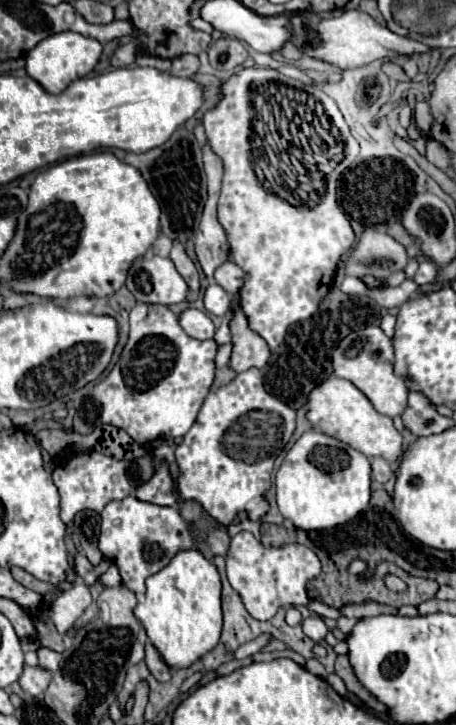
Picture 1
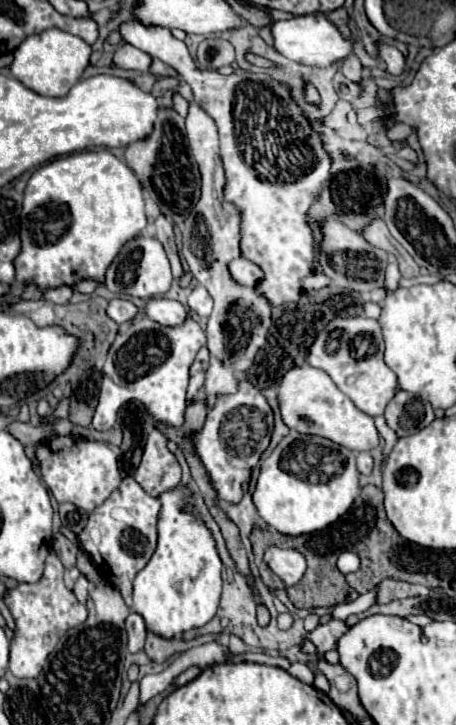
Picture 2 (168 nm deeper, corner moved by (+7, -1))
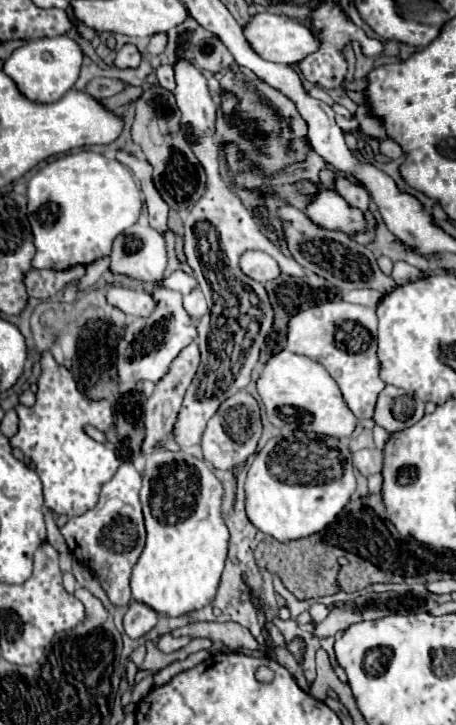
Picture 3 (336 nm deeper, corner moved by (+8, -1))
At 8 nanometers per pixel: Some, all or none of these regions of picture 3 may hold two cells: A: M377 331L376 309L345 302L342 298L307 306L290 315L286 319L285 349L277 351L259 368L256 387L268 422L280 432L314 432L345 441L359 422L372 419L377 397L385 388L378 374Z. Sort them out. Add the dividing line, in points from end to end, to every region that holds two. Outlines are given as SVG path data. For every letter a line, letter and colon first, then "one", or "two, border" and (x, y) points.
A: two, border (285, 349), (307, 355), (316, 361), (336, 383), (342, 400), (359, 421)

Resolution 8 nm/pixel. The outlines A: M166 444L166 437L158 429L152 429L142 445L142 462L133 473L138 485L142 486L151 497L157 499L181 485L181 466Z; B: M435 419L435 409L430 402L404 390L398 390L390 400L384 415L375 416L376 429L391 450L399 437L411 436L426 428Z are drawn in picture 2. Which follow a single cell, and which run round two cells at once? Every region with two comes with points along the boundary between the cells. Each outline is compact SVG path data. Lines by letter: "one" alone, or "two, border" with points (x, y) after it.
A: one
B: two, border (383, 415), (386, 423), (399, 436)

